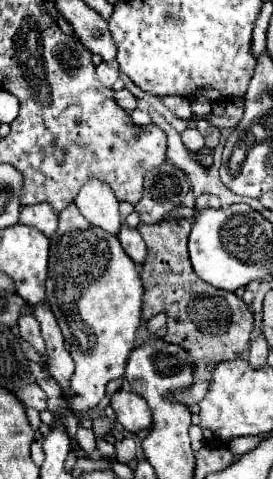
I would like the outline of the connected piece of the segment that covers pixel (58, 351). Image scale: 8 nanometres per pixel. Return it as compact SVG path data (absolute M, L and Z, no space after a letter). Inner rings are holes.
M46 303L34 305L34 315L40 321L42 335L46 341L46 367L52 379L58 381L58 385L72 397L68 391L70 375L74 373L74 361L70 353L64 349L64 337L60 333L60 327L56 323L56 317L52 317L52 311Z

